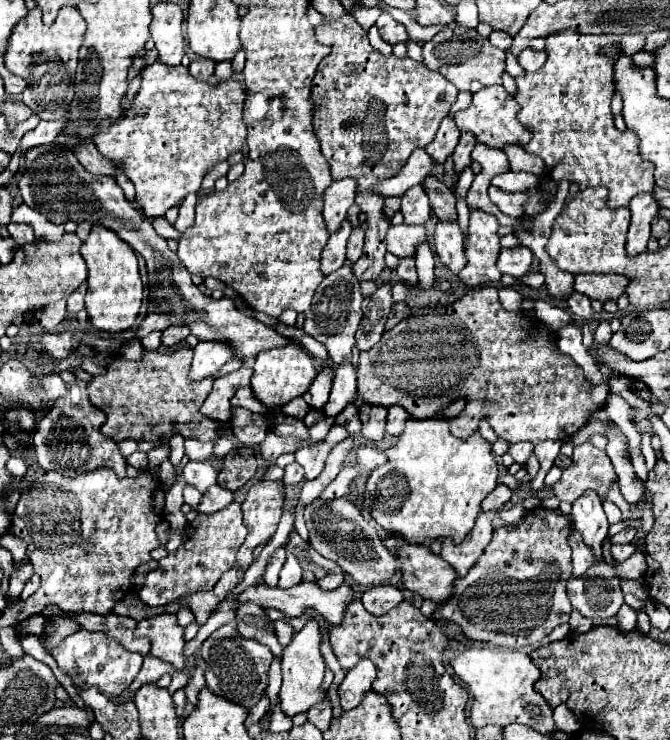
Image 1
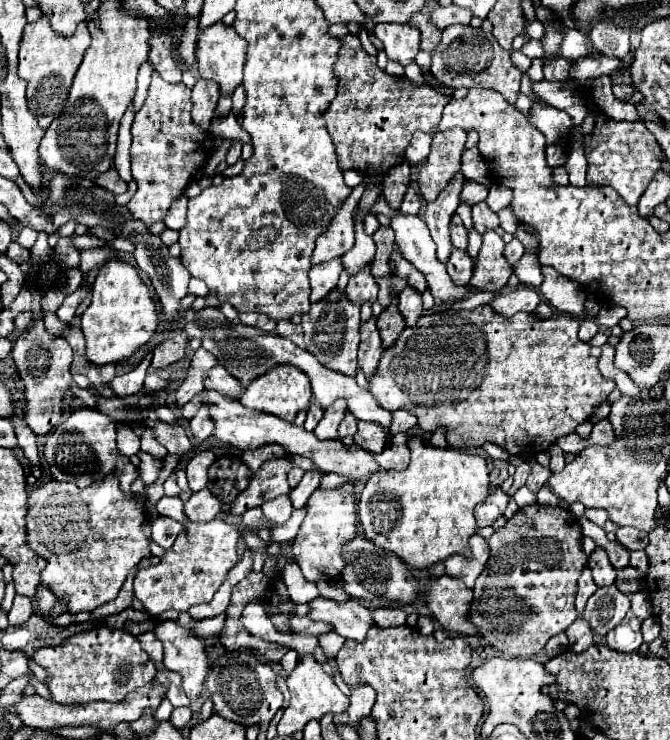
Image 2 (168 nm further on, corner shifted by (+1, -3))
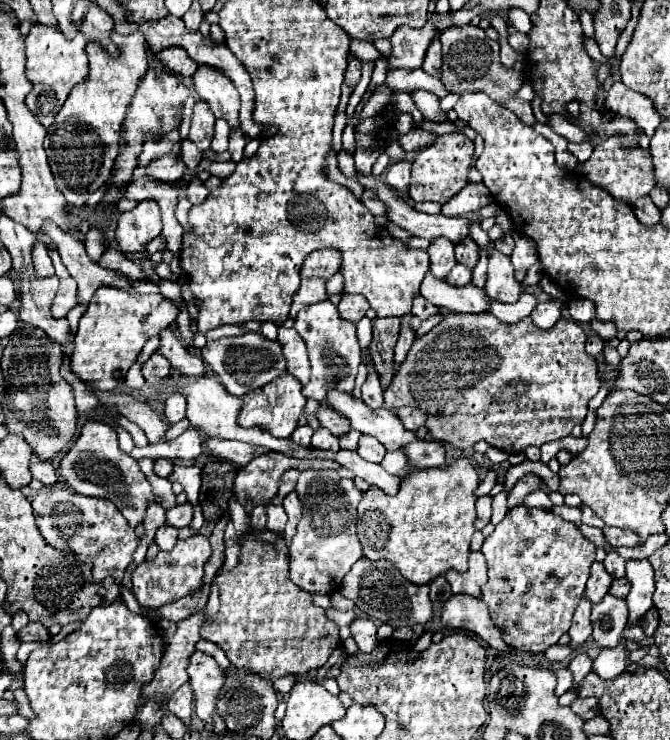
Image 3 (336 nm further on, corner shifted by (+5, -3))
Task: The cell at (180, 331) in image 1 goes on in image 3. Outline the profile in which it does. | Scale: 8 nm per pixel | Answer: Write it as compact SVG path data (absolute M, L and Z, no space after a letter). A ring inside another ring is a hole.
M154 353L146 361L146 365L142 367L142 375L150 385L156 385L158 381L162 381L162 379L166 379L170 375L170 363L160 353Z

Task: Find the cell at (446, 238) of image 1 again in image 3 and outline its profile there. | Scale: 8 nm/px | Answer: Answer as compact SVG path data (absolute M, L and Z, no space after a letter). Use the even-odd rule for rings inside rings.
M454 265L454 269L450 271L450 277L446 277L446 281L450 283L450 285L454 285L454 287L464 287L464 285L468 285L470 283L470 279L472 279L472 271L470 269L466 269L464 265Z

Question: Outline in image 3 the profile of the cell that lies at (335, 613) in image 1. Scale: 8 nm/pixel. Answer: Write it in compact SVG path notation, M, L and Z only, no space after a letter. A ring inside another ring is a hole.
M358 617L358 619L352 621L350 629L352 629L352 637L356 639L358 649L360 649L362 653L370 653L370 651L374 651L374 647L378 645L378 639L376 639L376 631L378 631L378 627L376 627L376 623L374 623L372 619Z

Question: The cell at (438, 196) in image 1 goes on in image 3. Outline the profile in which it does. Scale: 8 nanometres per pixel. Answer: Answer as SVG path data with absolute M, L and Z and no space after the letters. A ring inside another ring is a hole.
M466 237L462 243L456 245L456 261L462 263L462 265L466 265L468 269L476 267L478 257L480 257L478 253L480 253L480 249L478 249L478 245L470 237Z

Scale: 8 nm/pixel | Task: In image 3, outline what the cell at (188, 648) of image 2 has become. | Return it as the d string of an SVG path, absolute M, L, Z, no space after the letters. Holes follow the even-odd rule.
M196 651L190 659L188 675L196 697L196 715L206 723L214 723L216 703L224 689L224 671L214 657Z

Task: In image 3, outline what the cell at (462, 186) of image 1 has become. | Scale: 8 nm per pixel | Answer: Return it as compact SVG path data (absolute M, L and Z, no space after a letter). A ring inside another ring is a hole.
M470 223L470 235L472 235L472 239L482 247L482 249L488 249L488 245L490 245L490 237L488 237L488 233L478 225L478 223Z

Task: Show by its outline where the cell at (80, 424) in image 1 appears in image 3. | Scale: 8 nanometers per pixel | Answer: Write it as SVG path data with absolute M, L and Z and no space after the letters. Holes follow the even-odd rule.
M98 421L84 423L78 441L62 457L58 473L76 493L112 501L132 529L136 529L144 521L150 503L160 503L160 497L154 495L150 481L146 479L146 475L142 475L138 461L120 451L116 429Z

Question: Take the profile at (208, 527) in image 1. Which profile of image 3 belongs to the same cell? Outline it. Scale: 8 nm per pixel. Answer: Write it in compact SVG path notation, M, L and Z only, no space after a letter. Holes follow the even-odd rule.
M194 535L188 537L186 541L178 541L172 551L160 551L154 559L148 559L140 563L134 573L132 573L132 583L134 583L134 595L138 603L144 609L158 609L166 603L178 601L184 595L202 589L202 575L204 575L204 563L212 555L210 541L204 535Z

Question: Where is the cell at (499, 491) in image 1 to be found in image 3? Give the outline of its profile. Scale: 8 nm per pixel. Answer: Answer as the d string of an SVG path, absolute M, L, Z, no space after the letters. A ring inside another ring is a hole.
M484 495L476 501L476 511L478 511L478 519L476 519L476 529L484 529L488 523L490 523L490 513L492 513L492 497L490 495Z

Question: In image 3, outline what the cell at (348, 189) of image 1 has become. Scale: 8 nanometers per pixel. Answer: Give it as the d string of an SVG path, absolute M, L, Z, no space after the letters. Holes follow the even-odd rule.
M320 249L314 251L306 257L300 275L302 277L322 277L322 279L330 279L338 269L340 269L340 251L334 249Z

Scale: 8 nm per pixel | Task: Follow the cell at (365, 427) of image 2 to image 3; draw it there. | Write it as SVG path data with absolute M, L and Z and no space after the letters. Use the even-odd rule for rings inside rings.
M362 435L360 437L360 445L356 449L366 461L372 461L372 463L380 463L386 455L386 449L384 445L376 439L376 437L370 437L370 435Z

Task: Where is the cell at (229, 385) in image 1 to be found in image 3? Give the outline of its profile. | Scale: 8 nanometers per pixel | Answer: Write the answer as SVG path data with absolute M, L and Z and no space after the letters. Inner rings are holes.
M189 428L174 441L168 443L150 443L142 449L134 449L130 455L134 459L152 457L152 459L184 459L195 460L202 453L202 433L198 429Z

